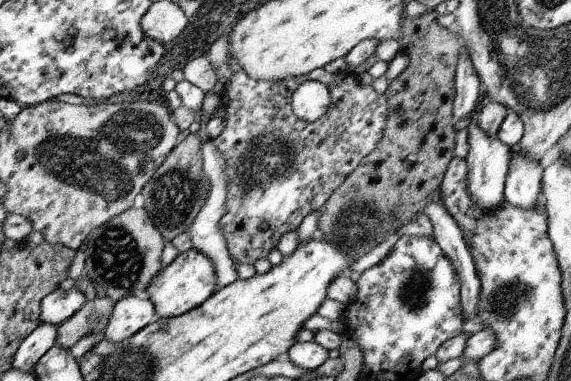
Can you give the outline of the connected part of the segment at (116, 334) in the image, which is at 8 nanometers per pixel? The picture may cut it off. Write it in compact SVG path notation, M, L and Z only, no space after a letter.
M128 296L119 299L113 305L103 336L109 342L120 343L157 320L154 306L148 298Z

